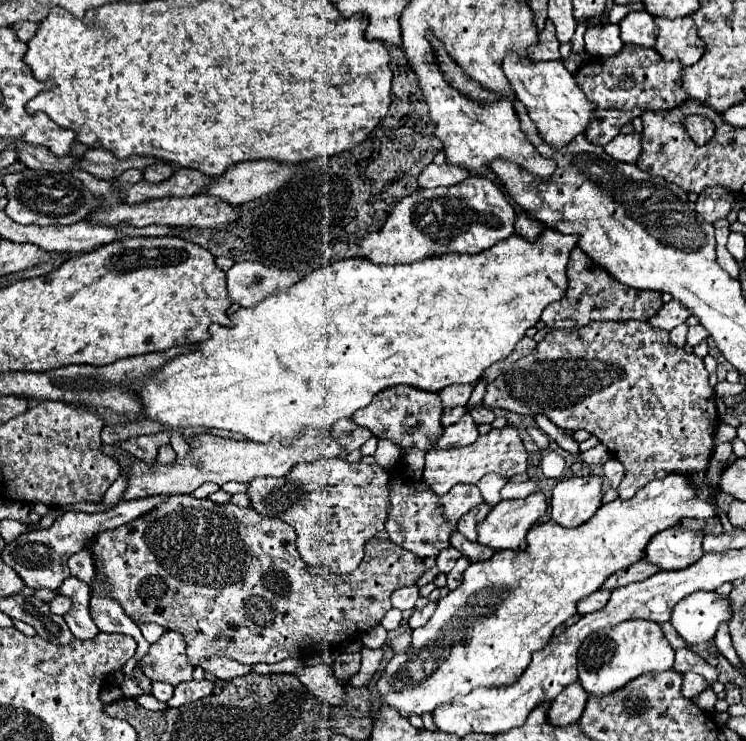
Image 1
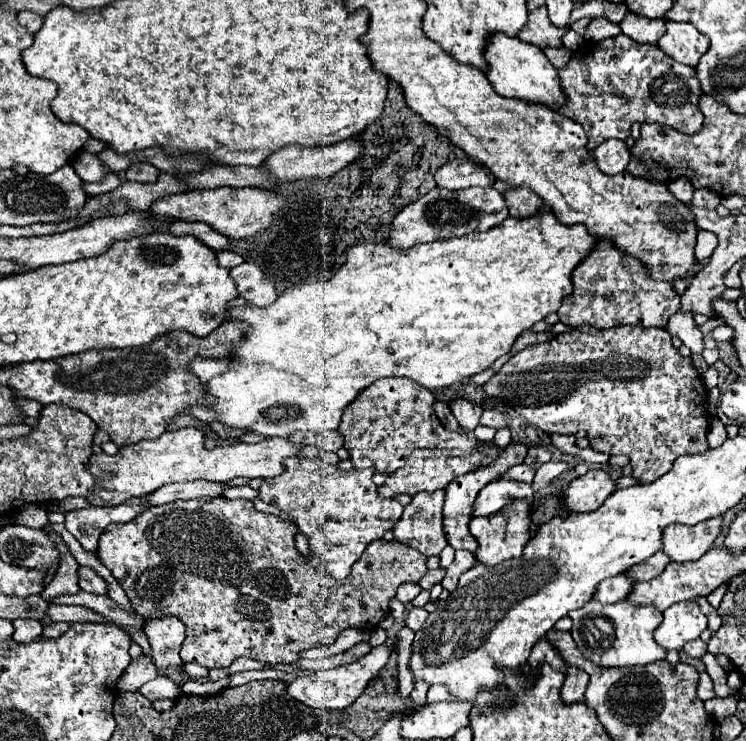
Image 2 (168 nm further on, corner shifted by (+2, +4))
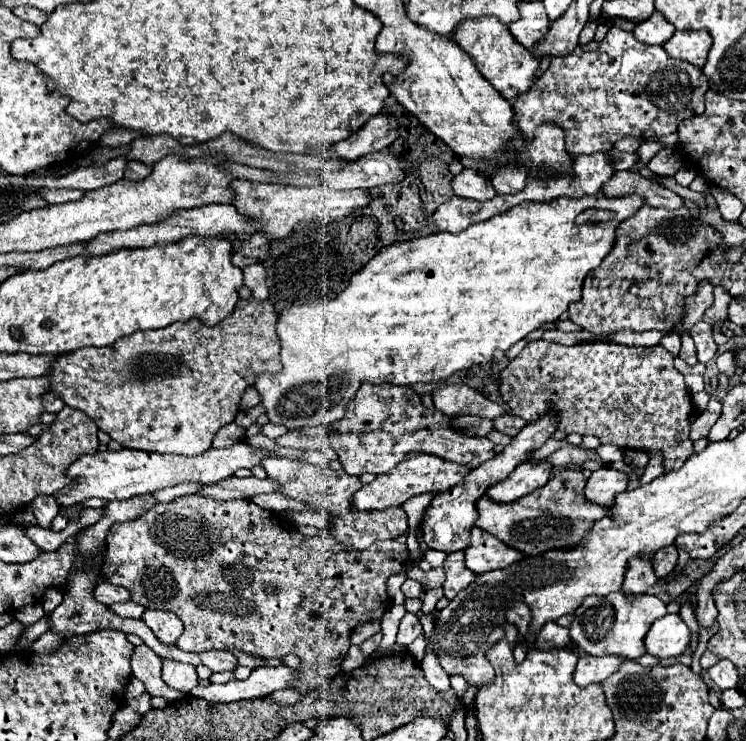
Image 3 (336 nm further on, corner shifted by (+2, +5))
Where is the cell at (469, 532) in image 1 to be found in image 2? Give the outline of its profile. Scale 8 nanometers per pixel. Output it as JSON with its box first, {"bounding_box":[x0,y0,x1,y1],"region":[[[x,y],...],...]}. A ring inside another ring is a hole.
{"bounding_box":[473,479,533,517],"region":[[[497,479],[487,483],[475,503],[473,503],[473,517],[479,515],[491,515],[495,511],[501,511],[507,503],[511,503],[513,499],[523,497],[523,499],[533,499],[533,489],[527,483],[519,483],[519,481],[511,481],[511,479]]]}

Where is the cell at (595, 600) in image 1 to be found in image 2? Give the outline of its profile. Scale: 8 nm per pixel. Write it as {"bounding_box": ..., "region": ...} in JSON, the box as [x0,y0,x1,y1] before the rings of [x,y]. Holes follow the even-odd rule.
{"bounding_box":[593,575,635,605],"region":[[[625,575],[605,579],[603,583],[599,583],[599,587],[597,587],[595,595],[593,595],[593,601],[599,601],[603,605],[617,603],[617,601],[627,597],[627,591],[631,591],[631,583],[635,583],[635,581],[627,579]]]}

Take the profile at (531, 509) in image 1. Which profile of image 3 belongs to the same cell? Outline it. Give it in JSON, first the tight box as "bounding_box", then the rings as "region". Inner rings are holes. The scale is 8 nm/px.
{"bounding_box":[465,528,521,574],"region":[[[479,528],[471,530],[471,544],[465,550],[465,568],[473,574],[485,574],[491,570],[503,570],[513,562],[521,560],[519,550],[503,546],[499,538]]]}

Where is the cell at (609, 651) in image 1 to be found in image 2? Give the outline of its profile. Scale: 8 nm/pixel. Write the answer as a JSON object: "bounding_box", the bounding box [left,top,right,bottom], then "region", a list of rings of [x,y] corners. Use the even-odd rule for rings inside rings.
{"bounding_box":[569,601,667,667],"region":[[[595,601],[585,603],[581,609],[569,613],[573,619],[571,635],[585,659],[599,667],[633,667],[649,665],[653,661],[665,659],[667,651],[657,645],[653,631],[661,625],[663,615],[653,611],[653,607],[635,607],[633,603],[619,601],[613,605],[601,605]]]}

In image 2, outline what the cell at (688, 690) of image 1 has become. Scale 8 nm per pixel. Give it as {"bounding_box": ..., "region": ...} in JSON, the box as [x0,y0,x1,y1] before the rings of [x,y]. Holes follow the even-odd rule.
{"bounding_box":[697,673,715,701],"region":[[[701,673],[701,675],[699,675],[697,695],[699,695],[699,699],[703,699],[703,701],[715,697],[715,693],[713,693],[713,681],[711,681],[711,677],[709,677],[707,673]]]}

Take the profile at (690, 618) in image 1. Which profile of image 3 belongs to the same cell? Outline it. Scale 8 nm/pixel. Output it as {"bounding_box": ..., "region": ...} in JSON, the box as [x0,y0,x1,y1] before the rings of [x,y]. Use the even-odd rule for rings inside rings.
{"bounding_box":[645,614,689,658],"region":[[[667,614],[653,622],[645,636],[645,650],[655,658],[675,658],[689,646],[689,628],[679,614]]]}

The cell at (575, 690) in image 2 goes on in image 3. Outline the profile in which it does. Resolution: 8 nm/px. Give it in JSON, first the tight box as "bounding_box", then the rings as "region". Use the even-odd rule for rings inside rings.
{"bounding_box":[575,654,625,686],"region":[[[583,654],[577,662],[575,670],[575,684],[577,686],[589,686],[595,682],[603,682],[607,676],[617,672],[625,660],[619,656],[587,656]]]}

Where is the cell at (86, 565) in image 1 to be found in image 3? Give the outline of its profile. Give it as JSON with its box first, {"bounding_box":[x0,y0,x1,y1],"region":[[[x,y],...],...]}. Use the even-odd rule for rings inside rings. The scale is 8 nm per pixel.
{"bounding_box":[93,580,131,606],"region":[[[103,580],[103,582],[99,582],[99,584],[95,586],[93,596],[95,596],[99,602],[103,602],[105,606],[111,606],[113,602],[127,602],[127,600],[131,600],[131,594],[127,592],[127,588],[115,586],[115,584],[107,582],[107,580]]]}

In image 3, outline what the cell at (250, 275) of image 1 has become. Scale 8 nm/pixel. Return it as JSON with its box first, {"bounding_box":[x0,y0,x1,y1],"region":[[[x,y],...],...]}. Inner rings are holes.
{"bounding_box":[243,262,267,300],"region":[[[255,262],[247,268],[243,268],[245,274],[245,286],[251,290],[251,294],[257,300],[265,300],[267,298],[267,284],[265,284],[265,268],[263,264]]]}

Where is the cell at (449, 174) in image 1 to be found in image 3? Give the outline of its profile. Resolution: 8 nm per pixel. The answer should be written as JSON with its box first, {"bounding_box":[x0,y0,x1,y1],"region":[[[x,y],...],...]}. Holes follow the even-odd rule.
{"bounding_box":[453,168,497,202],"region":[[[465,168],[459,176],[453,178],[453,190],[461,198],[471,198],[471,200],[481,200],[481,202],[497,196],[491,184],[491,178],[471,168]]]}

